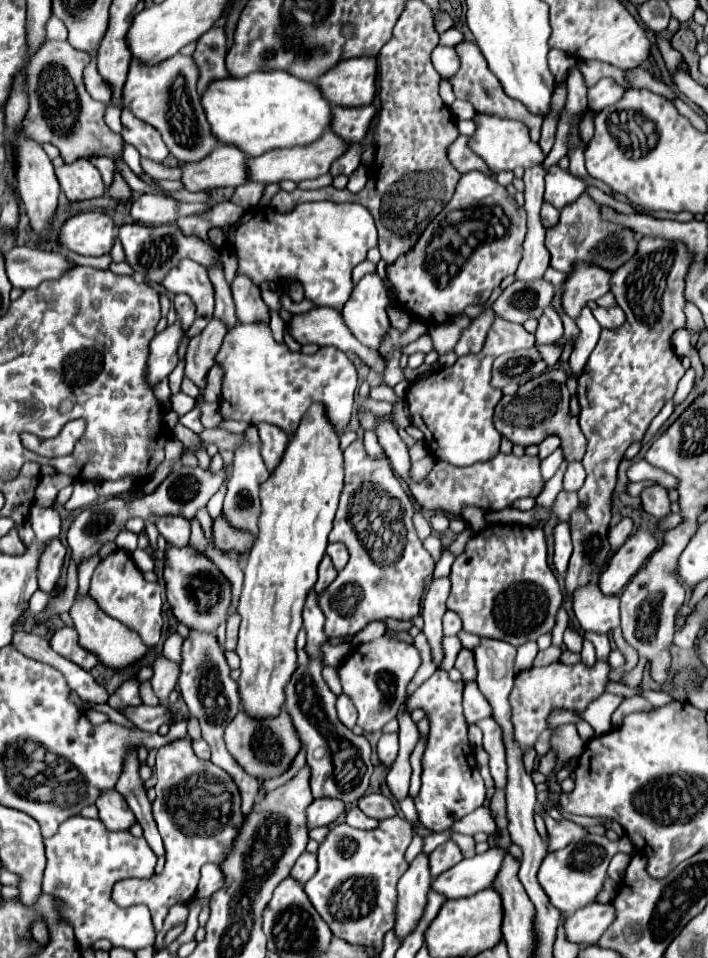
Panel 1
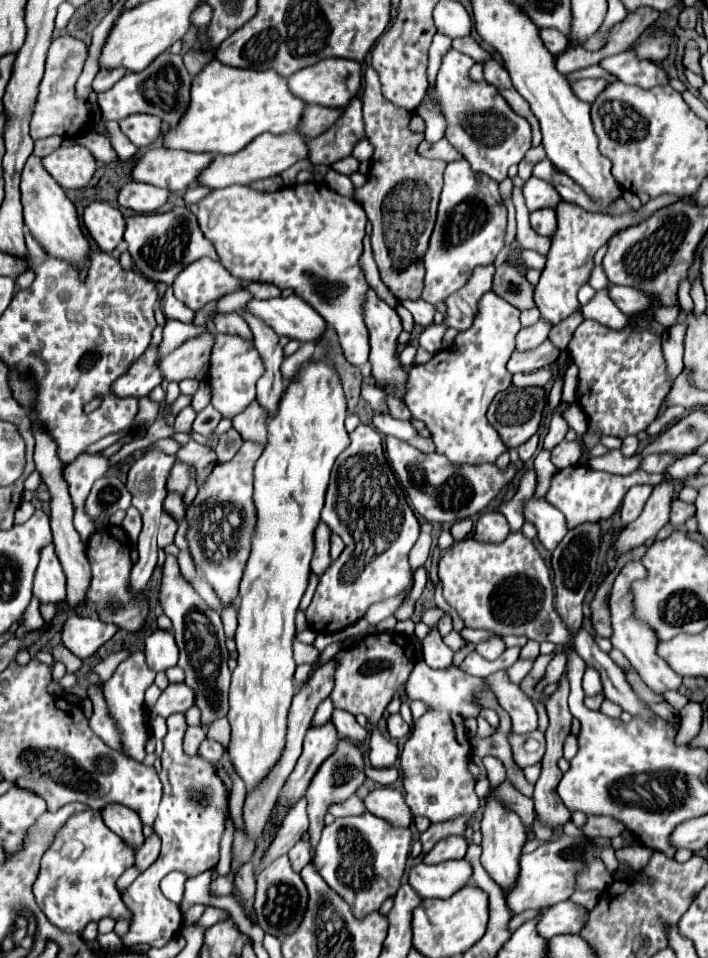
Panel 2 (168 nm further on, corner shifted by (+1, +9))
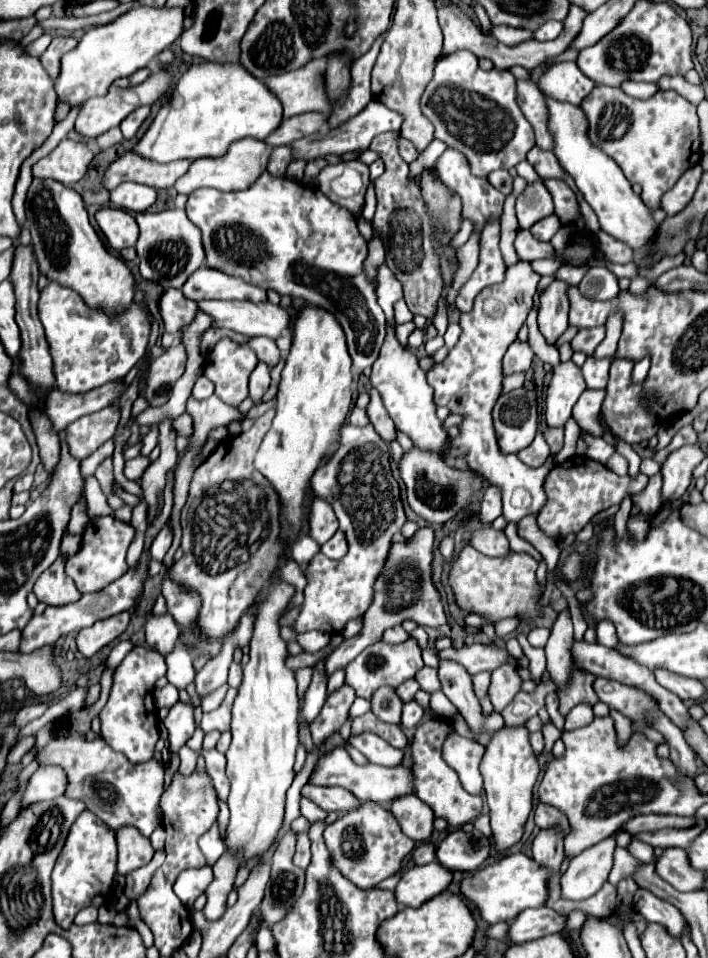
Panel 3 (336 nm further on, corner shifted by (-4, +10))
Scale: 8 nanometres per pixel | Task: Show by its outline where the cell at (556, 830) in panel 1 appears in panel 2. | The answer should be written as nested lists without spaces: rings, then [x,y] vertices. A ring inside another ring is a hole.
[[[589,817],[587,825],[583,827],[585,835],[599,835],[599,837],[617,837],[617,835],[623,835],[625,831],[629,831],[621,821],[613,819],[613,817]]]

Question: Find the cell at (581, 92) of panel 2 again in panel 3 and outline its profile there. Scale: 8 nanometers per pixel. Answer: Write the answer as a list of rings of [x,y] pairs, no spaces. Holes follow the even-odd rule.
[[[558,62],[548,68],[538,86],[556,100],[580,104],[582,98],[586,98],[586,94],[590,94],[590,90],[596,86],[596,82],[590,82],[590,78],[578,70],[576,62]]]

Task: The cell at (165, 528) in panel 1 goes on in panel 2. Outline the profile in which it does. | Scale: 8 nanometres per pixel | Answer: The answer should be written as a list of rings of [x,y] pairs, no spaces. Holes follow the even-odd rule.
[[[163,513],[163,517],[161,517],[161,525],[159,525],[157,545],[159,545],[161,549],[165,549],[169,543],[173,543],[175,533],[177,533],[177,523],[175,523],[175,519],[173,519],[171,515]]]

